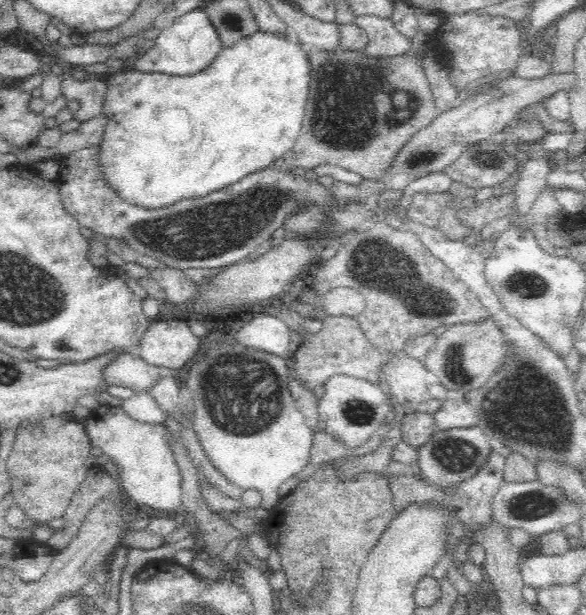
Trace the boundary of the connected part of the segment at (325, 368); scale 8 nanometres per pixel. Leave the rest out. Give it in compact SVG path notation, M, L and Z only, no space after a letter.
M323 317L323 329L319 333L301 333L301 345L295 351L295 375L311 389L323 387L325 379L333 375L349 375L379 385L379 367L383 363L383 351L373 347L361 333L353 317Z

